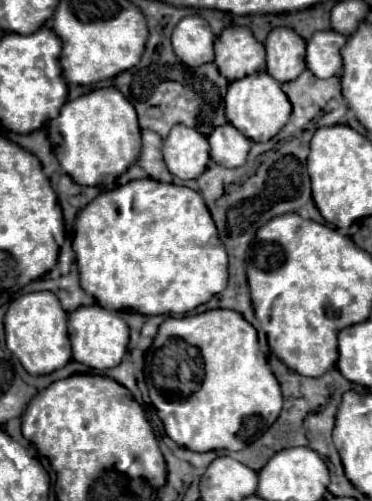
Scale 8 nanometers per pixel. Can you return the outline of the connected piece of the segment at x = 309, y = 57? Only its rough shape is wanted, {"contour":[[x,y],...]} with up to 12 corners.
{"contour":[[316,31],[306,65],[318,79],[342,73],[338,31]]}

